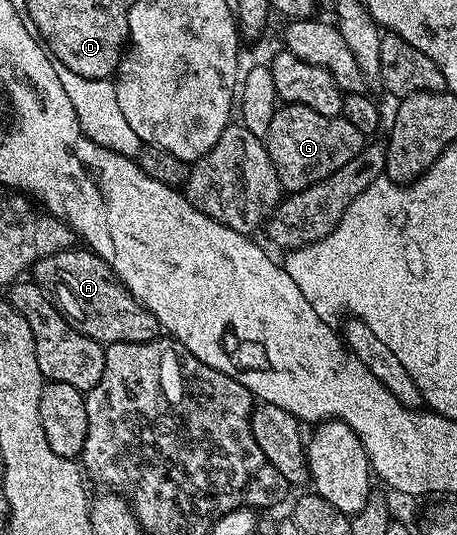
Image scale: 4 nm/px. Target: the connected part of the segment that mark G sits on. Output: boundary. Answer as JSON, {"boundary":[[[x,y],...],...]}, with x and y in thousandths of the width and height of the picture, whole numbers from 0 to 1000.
{"boundary":[[[617,193],[613,200],[615,204],[597,209],[589,241],[575,260],[584,288],[606,320],[606,331],[615,336],[617,353],[635,361],[663,357],[685,342],[698,342],[700,336],[733,325],[746,310],[757,310],[759,303],[777,295],[803,267],[801,256],[792,254],[786,243],[777,243],[777,236],[768,236],[768,228],[759,228],[748,215],[698,213],[691,206],[681,206],[681,198],[661,194]]]}

